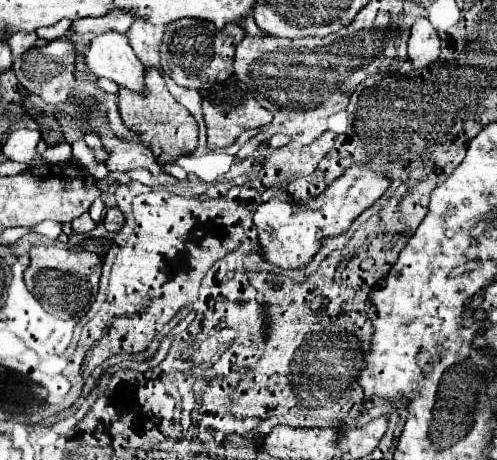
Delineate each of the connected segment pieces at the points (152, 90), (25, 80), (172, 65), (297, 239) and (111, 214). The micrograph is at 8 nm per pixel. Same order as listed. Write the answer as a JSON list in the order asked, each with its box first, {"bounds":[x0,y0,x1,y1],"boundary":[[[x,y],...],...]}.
[{"bounds":[118,67,198,165],"boundary":[[[154,67],[146,69],[146,87],[148,87],[148,95],[138,95],[134,91],[120,87],[118,109],[120,109],[124,125],[128,129],[132,129],[134,133],[138,133],[140,139],[150,145],[150,149],[156,155],[160,165],[168,165],[168,163],[174,163],[182,155],[190,155],[196,149],[198,125],[196,125],[194,117],[188,113],[188,109],[184,109],[170,95],[170,91],[166,89],[164,77],[160,75],[158,69],[154,69]]]},{"bounds":[12,39,76,105],"boundary":[[[56,39],[56,41],[50,41],[42,47],[32,47],[26,53],[22,53],[14,61],[12,71],[16,73],[16,77],[18,77],[18,81],[24,89],[28,89],[30,93],[42,97],[46,103],[56,105],[56,103],[64,103],[68,99],[68,93],[76,85],[74,59],[76,59],[74,43],[68,41],[68,39]]]},{"bounds":[160,19,244,89],"boundary":[[[178,19],[172,21],[160,43],[160,69],[174,79],[176,85],[188,89],[210,89],[214,81],[224,81],[232,75],[234,67],[234,49],[244,39],[244,31],[240,25],[230,23],[222,31],[218,31],[208,21],[200,19]]]},{"bounds":[252,165,390,269],"boundary":[[[356,165],[338,177],[322,195],[306,201],[304,205],[280,201],[278,197],[262,203],[252,219],[258,229],[262,257],[280,269],[304,269],[320,251],[322,243],[328,237],[344,235],[352,221],[384,195],[388,185],[390,179],[386,175],[374,173],[366,165]]]},{"bounds":[104,209,124,231],"boundary":[[[110,209],[104,217],[104,227],[106,231],[120,231],[124,227],[124,213],[120,209]]]}]

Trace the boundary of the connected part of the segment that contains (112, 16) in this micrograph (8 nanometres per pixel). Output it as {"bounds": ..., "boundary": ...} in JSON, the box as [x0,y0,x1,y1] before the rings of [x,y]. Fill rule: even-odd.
{"bounds":[70,9,136,33],"boundary":[[[120,9],[116,11],[110,11],[108,15],[102,15],[102,17],[86,17],[86,19],[78,19],[70,25],[70,31],[74,33],[106,33],[106,31],[118,31],[118,33],[126,33],[128,27],[136,21],[134,15],[130,13],[124,13]]]}

